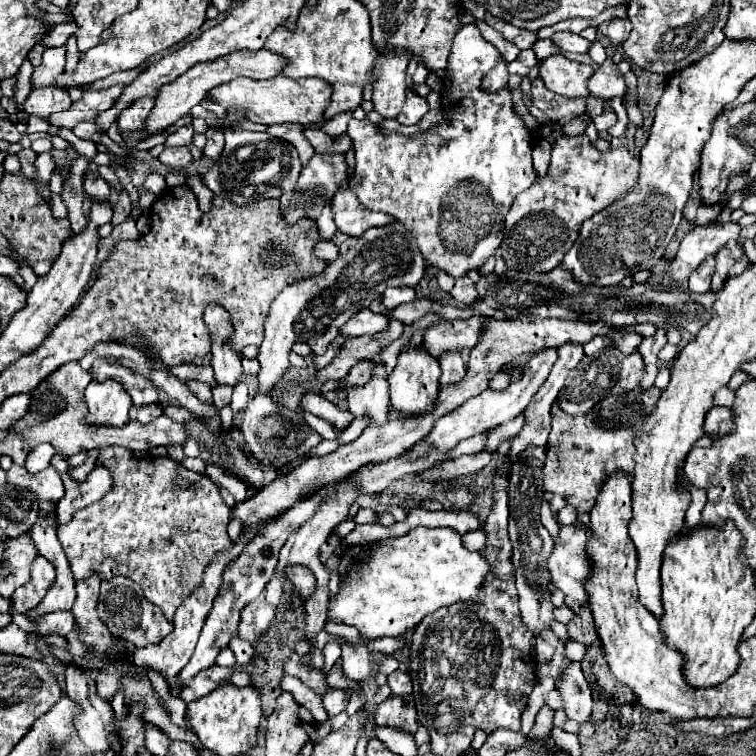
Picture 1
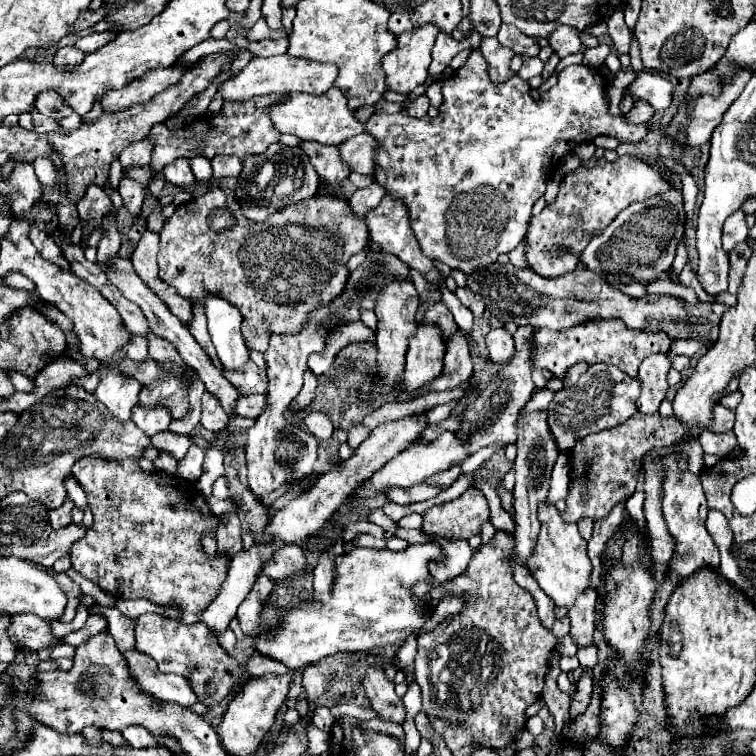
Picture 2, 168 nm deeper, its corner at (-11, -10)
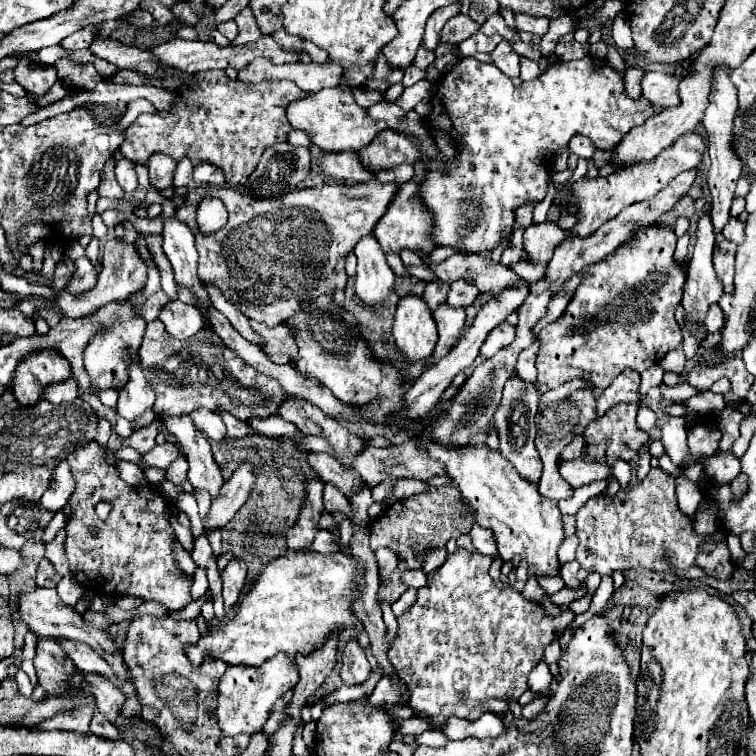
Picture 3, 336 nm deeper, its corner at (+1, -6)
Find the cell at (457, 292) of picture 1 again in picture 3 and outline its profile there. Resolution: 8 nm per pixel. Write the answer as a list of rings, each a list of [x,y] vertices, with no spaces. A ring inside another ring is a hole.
[[[458,279],[450,287],[448,305],[452,305],[452,307],[468,307],[468,305],[474,303],[476,297],[478,297],[478,289],[472,287],[472,285],[468,285],[464,279]]]

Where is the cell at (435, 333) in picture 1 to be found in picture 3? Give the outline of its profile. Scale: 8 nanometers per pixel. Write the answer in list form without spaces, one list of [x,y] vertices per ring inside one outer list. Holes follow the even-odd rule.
[[[504,321],[504,323],[500,323],[496,329],[492,329],[492,333],[488,335],[488,339],[484,341],[484,345],[482,345],[482,349],[480,349],[480,355],[488,359],[488,357],[496,355],[502,347],[510,345],[512,339],[514,339],[514,327]]]

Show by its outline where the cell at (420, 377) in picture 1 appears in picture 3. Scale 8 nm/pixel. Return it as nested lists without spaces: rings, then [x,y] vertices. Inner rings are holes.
[[[408,295],[398,301],[392,335],[402,355],[424,359],[436,347],[436,323],[432,311],[418,295]]]

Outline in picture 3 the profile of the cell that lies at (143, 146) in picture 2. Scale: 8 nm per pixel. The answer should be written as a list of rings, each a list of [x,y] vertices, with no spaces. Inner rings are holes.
[[[116,155],[116,181],[120,183],[120,187],[124,189],[126,195],[134,193],[136,187],[138,187],[134,163],[128,161],[128,159],[124,159],[122,155]]]

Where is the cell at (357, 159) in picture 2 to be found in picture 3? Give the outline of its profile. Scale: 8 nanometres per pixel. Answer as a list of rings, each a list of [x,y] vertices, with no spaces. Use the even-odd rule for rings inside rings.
[[[382,131],[368,147],[358,151],[362,163],[372,171],[394,169],[402,163],[414,165],[420,159],[420,151],[400,135],[400,131]]]

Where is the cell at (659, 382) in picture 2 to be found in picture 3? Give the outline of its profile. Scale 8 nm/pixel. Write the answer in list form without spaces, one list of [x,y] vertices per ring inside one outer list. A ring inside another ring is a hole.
[[[626,369],[596,401],[596,413],[598,417],[604,415],[612,405],[616,403],[638,403],[638,387],[640,387],[640,375],[636,371]]]

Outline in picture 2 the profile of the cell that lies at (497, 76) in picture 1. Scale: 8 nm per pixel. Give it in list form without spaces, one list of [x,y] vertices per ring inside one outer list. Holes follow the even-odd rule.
[[[484,37],[480,51],[486,57],[486,61],[490,63],[492,83],[500,85],[514,75],[514,71],[510,69],[510,59],[514,57],[514,51],[508,49],[508,47],[502,47],[496,37]]]

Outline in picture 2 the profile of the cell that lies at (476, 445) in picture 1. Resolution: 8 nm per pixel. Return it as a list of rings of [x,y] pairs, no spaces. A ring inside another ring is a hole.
[[[452,465],[448,471],[444,471],[444,473],[440,473],[440,475],[436,475],[436,477],[432,477],[432,479],[428,479],[426,483],[432,483],[432,485],[442,485],[442,487],[450,487],[458,477],[462,475],[462,469],[460,469],[460,465]]]

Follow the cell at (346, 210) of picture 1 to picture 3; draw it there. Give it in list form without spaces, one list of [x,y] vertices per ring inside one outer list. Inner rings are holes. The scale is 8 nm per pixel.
[[[416,179],[398,187],[396,197],[392,199],[388,211],[376,223],[372,233],[384,247],[384,253],[400,253],[400,249],[422,249],[424,253],[430,253],[432,249],[436,249],[436,245],[432,243],[432,211],[428,211],[428,207],[420,203],[420,197],[416,195]]]

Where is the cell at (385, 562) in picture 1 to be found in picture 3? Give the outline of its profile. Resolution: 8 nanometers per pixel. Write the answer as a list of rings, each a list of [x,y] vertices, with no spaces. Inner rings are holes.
[[[288,551],[286,555],[272,559],[266,565],[266,569],[254,579],[254,585],[240,601],[238,611],[230,623],[222,621],[218,625],[212,625],[208,633],[198,639],[198,643],[184,647],[184,653],[194,665],[200,665],[206,657],[210,657],[210,659],[220,659],[226,665],[256,667],[256,665],[262,665],[266,659],[274,657],[276,653],[286,653],[294,661],[298,653],[306,655],[318,649],[334,629],[342,631],[358,623],[352,613],[352,599],[358,597],[358,593],[352,591],[354,573],[356,573],[356,561],[344,553],[322,555],[322,553]]]

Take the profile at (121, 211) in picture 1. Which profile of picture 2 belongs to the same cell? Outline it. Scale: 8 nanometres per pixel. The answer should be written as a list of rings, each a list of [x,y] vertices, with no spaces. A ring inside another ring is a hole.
[[[122,179],[120,181],[120,187],[118,187],[122,199],[124,199],[124,205],[128,209],[130,215],[138,215],[140,209],[142,209],[142,201],[144,201],[144,187],[138,183],[138,181],[132,181],[132,179]]]

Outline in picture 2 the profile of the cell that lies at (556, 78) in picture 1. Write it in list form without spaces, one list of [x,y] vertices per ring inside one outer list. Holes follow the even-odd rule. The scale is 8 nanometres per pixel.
[[[474,49],[470,53],[466,63],[455,71],[454,75],[450,79],[444,81],[444,87],[442,87],[442,95],[444,95],[444,103],[440,105],[440,115],[438,117],[424,117],[424,119],[414,119],[414,117],[408,117],[408,115],[388,115],[384,111],[376,111],[366,123],[366,133],[372,135],[376,139],[376,171],[374,171],[374,181],[378,185],[382,185],[386,189],[386,197],[394,199],[394,201],[402,201],[408,209],[408,215],[410,215],[410,227],[422,247],[422,253],[430,259],[438,259],[442,263],[446,263],[450,269],[458,269],[466,275],[470,275],[472,271],[480,269],[480,267],[488,267],[492,263],[496,263],[498,255],[502,253],[508,253],[512,249],[518,247],[518,243],[524,239],[526,235],[526,227],[528,227],[528,221],[530,221],[530,215],[532,215],[532,205],[536,203],[536,199],[546,191],[546,183],[548,179],[552,177],[558,161],[572,153],[572,149],[582,143],[582,141],[592,141],[596,139],[598,135],[610,135],[610,137],[618,137],[620,141],[642,141],[648,133],[646,125],[628,125],[624,121],[624,117],[610,117],[608,115],[608,105],[606,105],[606,99],[604,99],[604,79],[602,75],[592,69],[592,67],[586,67],[586,65],[570,65],[566,67],[562,73],[558,73],[558,83],[554,85],[554,89],[548,89],[546,93],[540,95],[540,101],[536,103],[538,111],[518,111],[516,113],[516,107],[502,107],[504,103],[510,103],[508,101],[508,87],[496,87],[490,83],[490,75],[488,75],[488,65],[484,61],[484,55],[480,55],[480,49]],[[518,119],[518,129],[506,129],[506,127],[498,127],[498,125],[510,125]]]

